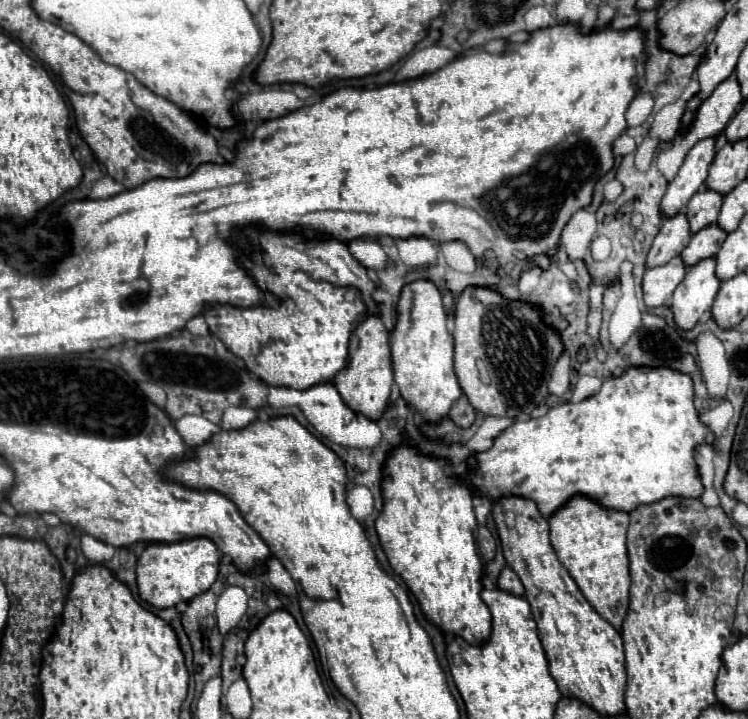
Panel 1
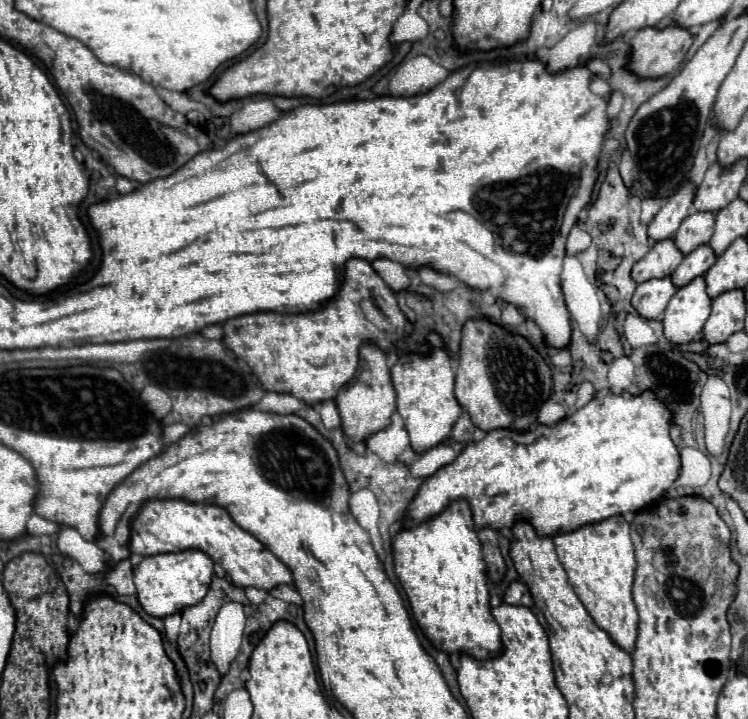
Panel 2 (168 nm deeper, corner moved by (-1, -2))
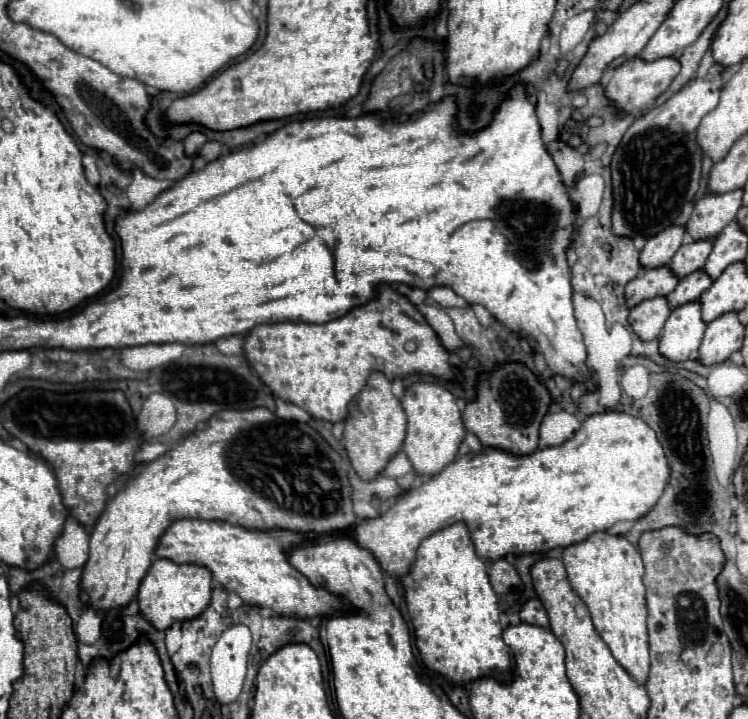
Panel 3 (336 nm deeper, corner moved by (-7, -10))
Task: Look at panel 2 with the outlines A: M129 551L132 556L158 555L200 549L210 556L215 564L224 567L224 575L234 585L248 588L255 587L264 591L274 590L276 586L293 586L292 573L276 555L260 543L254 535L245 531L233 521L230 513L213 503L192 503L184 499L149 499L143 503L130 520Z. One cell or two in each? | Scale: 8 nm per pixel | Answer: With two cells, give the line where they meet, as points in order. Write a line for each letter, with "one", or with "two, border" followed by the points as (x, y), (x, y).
A: one

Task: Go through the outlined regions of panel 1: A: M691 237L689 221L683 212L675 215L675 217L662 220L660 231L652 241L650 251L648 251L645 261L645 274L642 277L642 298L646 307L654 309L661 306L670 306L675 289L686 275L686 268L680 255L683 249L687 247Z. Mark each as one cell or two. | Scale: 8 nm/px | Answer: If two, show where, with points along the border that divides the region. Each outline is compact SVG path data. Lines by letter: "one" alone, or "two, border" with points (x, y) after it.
A: two, border (679, 256), (674, 256), (663, 264), (645, 270)

